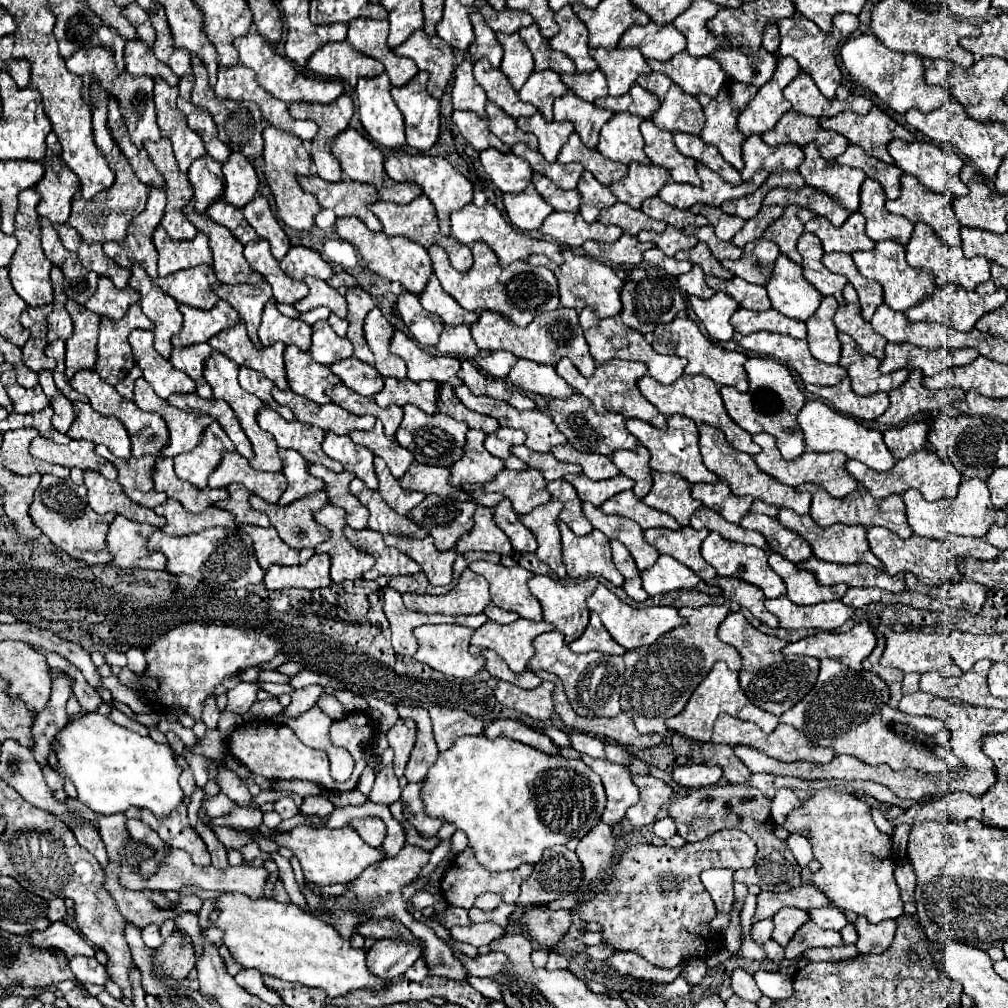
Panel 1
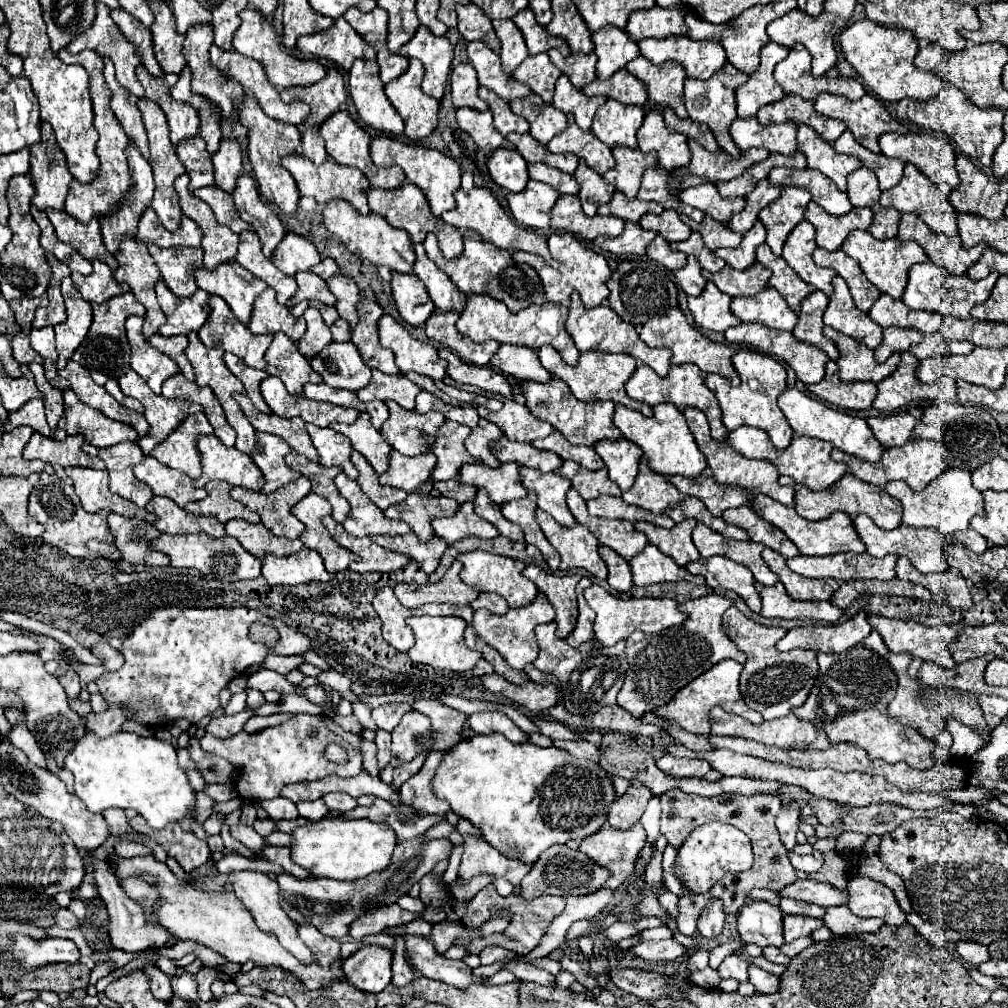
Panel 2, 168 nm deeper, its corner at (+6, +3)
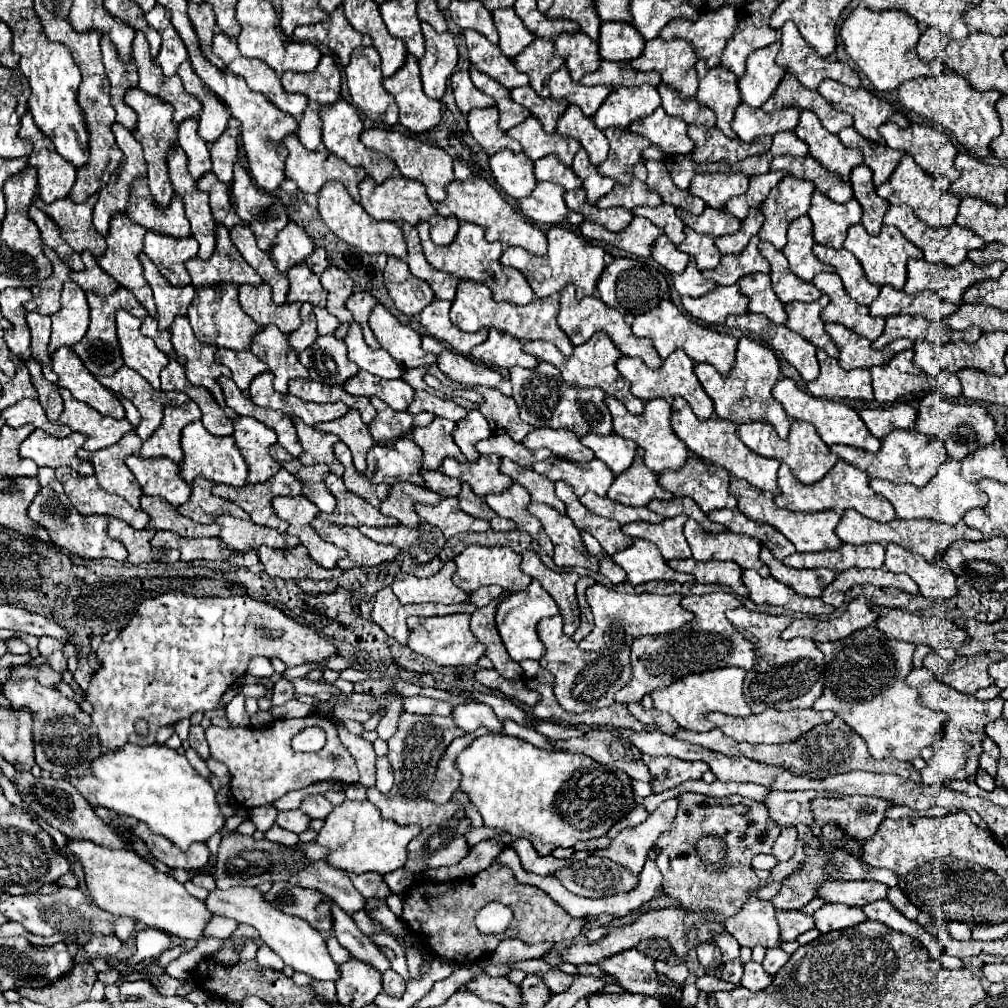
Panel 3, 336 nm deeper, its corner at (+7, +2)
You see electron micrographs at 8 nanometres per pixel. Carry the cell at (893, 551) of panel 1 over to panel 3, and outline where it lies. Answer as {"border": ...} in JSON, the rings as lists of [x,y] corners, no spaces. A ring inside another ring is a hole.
{"border":[[[846,510],[836,526],[836,534],[842,542],[848,542],[848,544],[864,544],[864,542],[880,542],[880,544],[886,544],[886,542],[896,542],[900,546],[904,546],[906,550],[910,552],[916,552],[920,556],[924,556],[928,562],[934,562],[936,556],[946,550],[954,540],[982,540],[982,532],[974,530],[974,528],[968,528],[962,520],[956,524],[956,526],[948,526],[948,524],[942,524],[942,522],[936,522],[936,520],[930,520],[930,518],[918,518],[918,520],[902,520],[902,518],[896,518],[892,522],[876,522],[876,520],[870,520],[870,518],[864,518],[862,514],[858,514],[856,510]]]}

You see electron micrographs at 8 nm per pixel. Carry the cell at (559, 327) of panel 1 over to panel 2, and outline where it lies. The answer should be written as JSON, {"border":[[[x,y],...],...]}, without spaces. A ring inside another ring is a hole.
{"border":[[[473,295],[467,301],[467,307],[457,321],[457,329],[459,329],[459,333],[467,335],[475,343],[485,343],[485,341],[493,339],[501,345],[521,345],[521,347],[529,347],[533,351],[539,351],[543,345],[551,345],[559,351],[559,355],[563,357],[565,363],[575,367],[581,353],[577,351],[571,335],[565,331],[565,319],[567,319],[565,305],[555,305],[555,303],[545,301],[543,305],[535,305],[535,307],[523,309],[519,313],[509,313],[507,305],[497,299]]]}

